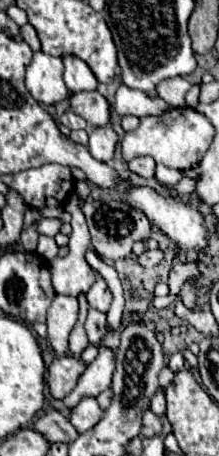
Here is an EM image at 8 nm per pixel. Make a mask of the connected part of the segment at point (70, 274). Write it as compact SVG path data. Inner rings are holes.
M73 191L63 203L63 209L71 213L71 241L69 241L69 255L67 257L55 257L49 261L49 271L53 275L53 287L57 293L79 297L81 293L87 293L91 289L91 283L95 281L97 273L87 265L85 251L89 247L89 231L85 223L85 215L81 211L83 199Z

